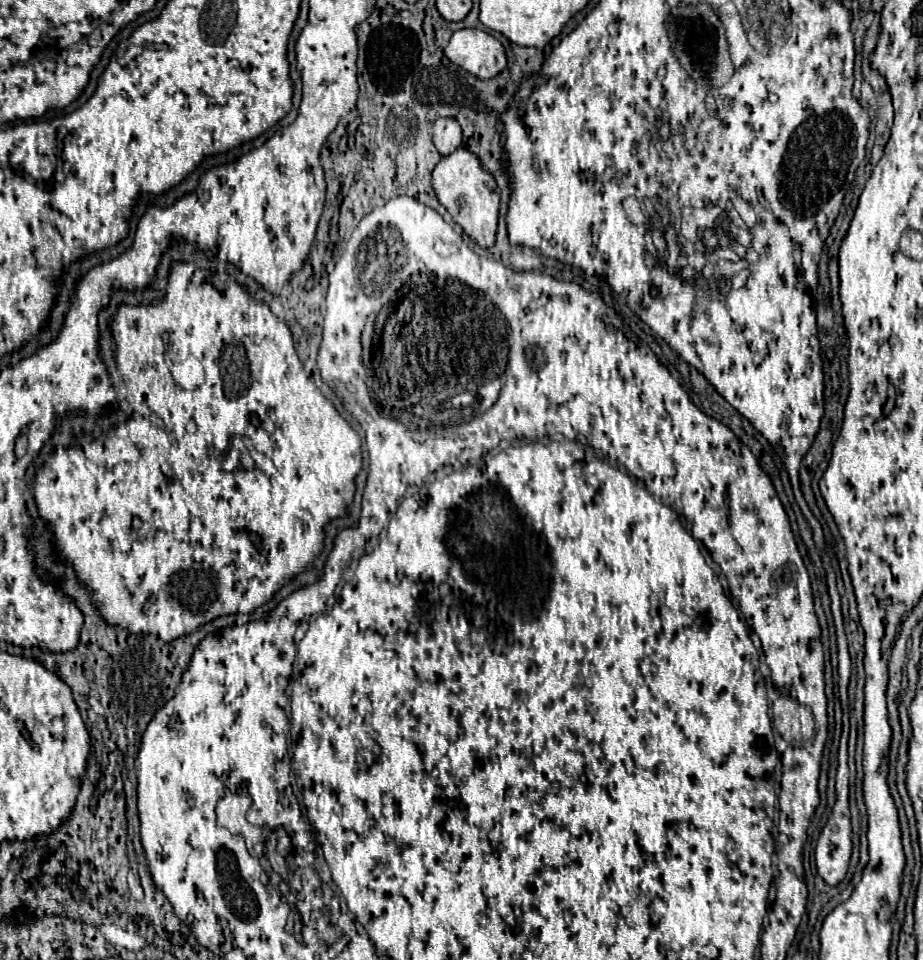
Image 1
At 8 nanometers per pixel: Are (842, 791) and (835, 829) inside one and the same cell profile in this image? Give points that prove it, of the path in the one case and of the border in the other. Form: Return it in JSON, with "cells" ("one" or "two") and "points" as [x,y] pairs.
{"cells":"one","points":[[834,818],[834,828]]}

